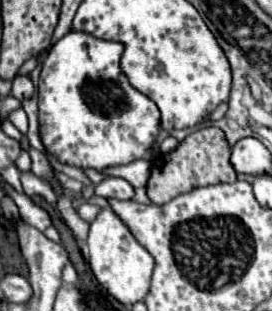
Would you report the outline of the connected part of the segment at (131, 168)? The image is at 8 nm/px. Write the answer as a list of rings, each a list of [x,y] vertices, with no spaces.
[[[144,160],[144,162],[130,162],[126,166],[110,168],[110,170],[106,170],[106,174],[108,176],[122,176],[134,188],[140,188],[140,186],[146,186],[146,182],[150,178],[150,162],[148,160]]]

